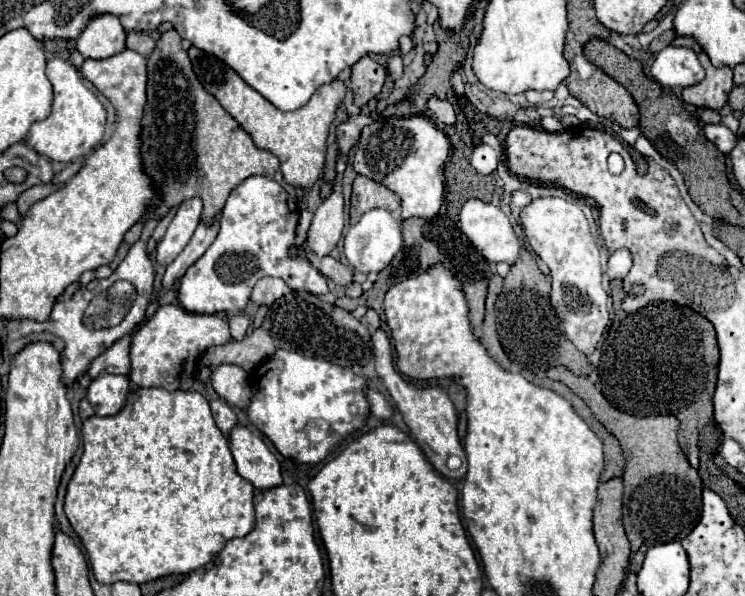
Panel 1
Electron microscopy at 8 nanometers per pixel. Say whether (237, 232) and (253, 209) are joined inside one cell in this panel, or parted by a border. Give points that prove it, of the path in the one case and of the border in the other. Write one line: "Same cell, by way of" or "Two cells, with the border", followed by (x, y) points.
Same cell, by way of (250, 222)

